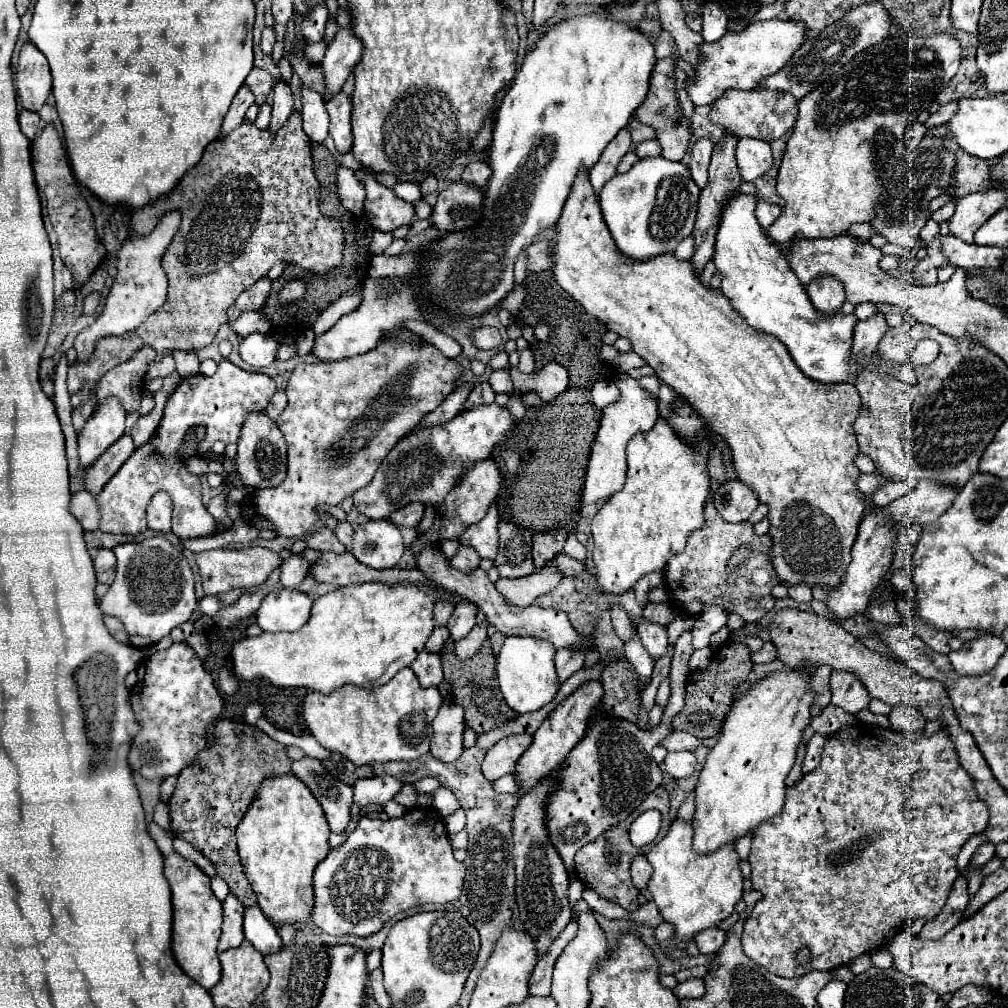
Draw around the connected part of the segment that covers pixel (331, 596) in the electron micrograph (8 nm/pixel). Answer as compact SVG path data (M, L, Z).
M366 582L366 584L356 584L356 586L344 586L344 588L336 588L320 598L314 600L312 604L312 612L310 612L310 618L308 622L304 624L304 628L300 628L298 632L276 632L276 634L270 634L270 632L262 632L260 636L256 638L242 638L234 644L232 648L232 672L238 680L256 680L256 678L262 678L262 680L268 680L272 686L278 686L278 688L308 688L308 690L316 690L316 692L322 692L322 694L330 694L334 692L336 688L340 686L346 686L346 684L354 684L354 686L360 686L360 688L376 688L376 686L382 686L386 684L400 668L406 668L412 664L412 660L418 656L418 652L424 648L430 632L434 630L434 622L432 622L432 608L436 604L436 594L434 592L428 592L428 588L424 586L406 586L406 584L394 584L394 586L386 586L386 584L380 584L380 582Z

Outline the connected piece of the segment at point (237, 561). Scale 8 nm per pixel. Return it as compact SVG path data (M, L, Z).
M244 548L244 550L208 550L196 554L200 576L206 594L222 594L234 588L254 590L268 580L268 576L282 566L282 558L278 552L268 548Z

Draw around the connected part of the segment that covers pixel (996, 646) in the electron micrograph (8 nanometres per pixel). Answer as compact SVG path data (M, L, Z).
M982 634L976 640L964 644L962 650L950 652L950 664L960 676L980 676L990 672L1002 654L1006 652L1006 644L992 634Z

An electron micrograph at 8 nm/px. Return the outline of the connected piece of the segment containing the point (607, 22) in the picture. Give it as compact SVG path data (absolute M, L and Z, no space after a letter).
M608 10L568 18L552 28L524 58L520 72L496 112L494 134L486 152L492 176L484 190L482 224L460 232L448 232L426 248L416 248L406 254L374 256L368 266L360 306L342 316L326 334L322 334L316 340L312 354L326 362L364 354L388 334L392 336L406 328L406 322L418 320L430 324L426 318L428 310L442 310L450 318L480 318L496 308L514 288L516 256L524 252L540 232L556 226L580 168L590 170L598 162L608 142L630 122L636 108L644 102L654 64L654 46L648 38L644 38L636 28L614 22L608 16Z

